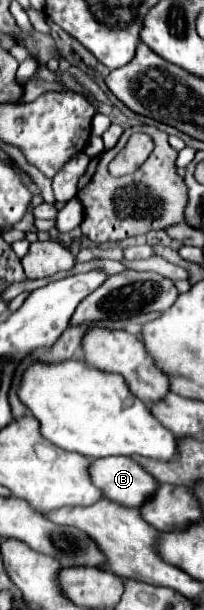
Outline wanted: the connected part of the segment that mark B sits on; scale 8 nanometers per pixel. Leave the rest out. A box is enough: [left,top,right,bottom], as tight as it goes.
[91,457,157,509]

